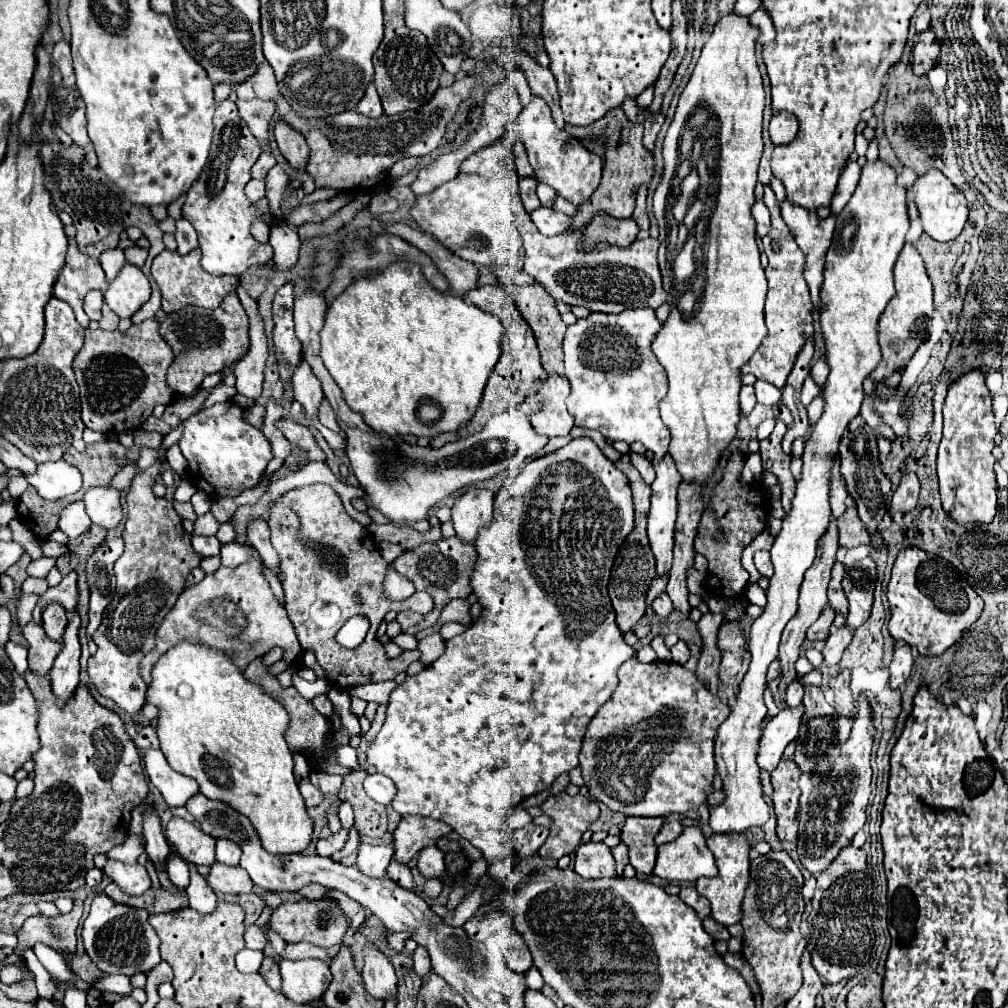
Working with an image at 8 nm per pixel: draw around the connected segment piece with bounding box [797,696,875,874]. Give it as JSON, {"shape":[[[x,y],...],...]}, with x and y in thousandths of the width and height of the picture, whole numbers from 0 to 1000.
{"shape":[[[858,690],[850,692],[852,706],[846,716],[844,730],[834,740],[832,750],[824,758],[824,766],[809,780],[803,790],[803,796],[793,804],[793,831],[791,845],[795,857],[805,865],[816,865],[828,849],[844,837],[844,831],[858,817],[858,802],[864,788],[864,738],[868,730],[868,720],[864,716],[864,702]]]}

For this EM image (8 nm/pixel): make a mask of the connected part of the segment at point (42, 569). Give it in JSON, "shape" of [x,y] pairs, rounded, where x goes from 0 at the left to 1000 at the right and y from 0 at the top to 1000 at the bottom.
{"shape":[[[43,552],[43,554],[39,554],[39,556],[33,556],[33,558],[29,560],[27,567],[29,567],[29,571],[47,571],[47,567],[49,567],[49,563],[51,563],[53,560],[55,560],[53,554]]]}

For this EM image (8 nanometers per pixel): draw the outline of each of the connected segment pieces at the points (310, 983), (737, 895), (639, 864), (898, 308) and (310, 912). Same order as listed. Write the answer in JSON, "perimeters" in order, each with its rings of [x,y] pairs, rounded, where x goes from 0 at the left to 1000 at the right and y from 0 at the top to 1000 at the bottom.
{"perimeters":[[[[279,952],[281,986],[293,996],[305,996],[307,992],[318,992],[328,974],[326,956],[320,952]]],[[[707,827],[701,833],[703,843],[709,849],[711,861],[713,861],[713,869],[711,871],[693,871],[689,877],[691,885],[695,889],[699,889],[705,895],[705,909],[717,917],[717,919],[725,919],[725,917],[733,917],[737,911],[737,887],[743,875],[743,835],[739,831],[739,827]]],[[[622,810],[616,823],[616,833],[624,841],[624,855],[636,867],[646,867],[652,851],[650,827],[654,825],[660,812],[634,812]]],[[[898,242],[890,260],[888,260],[888,296],[880,302],[878,310],[872,315],[872,343],[876,349],[874,361],[862,371],[868,379],[878,379],[884,371],[894,369],[910,345],[922,335],[924,315],[928,312],[926,304],[926,286],[924,278],[918,270],[916,258],[906,246],[906,242]]],[[[326,889],[316,891],[316,893],[293,893],[293,895],[283,895],[277,901],[271,903],[267,919],[287,937],[293,935],[309,935],[313,938],[334,938],[338,937],[342,925],[346,923],[346,913],[342,905],[334,899],[334,895]]]]}

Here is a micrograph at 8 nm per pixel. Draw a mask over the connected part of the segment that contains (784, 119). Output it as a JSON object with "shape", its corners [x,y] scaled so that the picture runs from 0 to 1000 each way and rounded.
{"shape":[[[771,111],[763,121],[763,135],[767,143],[781,143],[791,135],[793,121],[785,111]]]}

